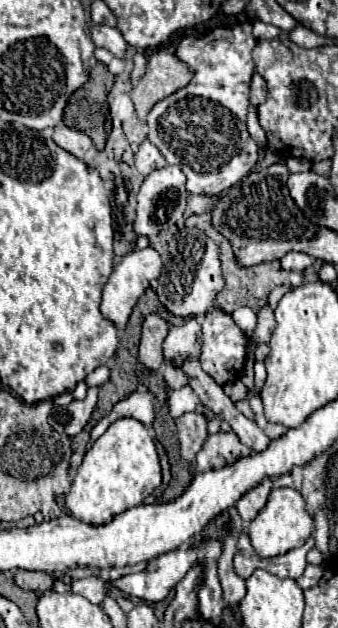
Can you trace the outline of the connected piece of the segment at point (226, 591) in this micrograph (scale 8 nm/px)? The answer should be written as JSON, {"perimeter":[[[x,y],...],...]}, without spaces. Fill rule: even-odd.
{"perimeter":[[[231,507],[229,513],[231,513],[231,523],[229,523],[231,533],[227,535],[227,539],[223,539],[225,545],[217,565],[219,565],[219,581],[223,587],[223,601],[229,607],[237,607],[245,595],[245,581],[233,573],[233,555],[237,549],[237,535],[243,531],[243,521],[239,519],[235,507]]]}

